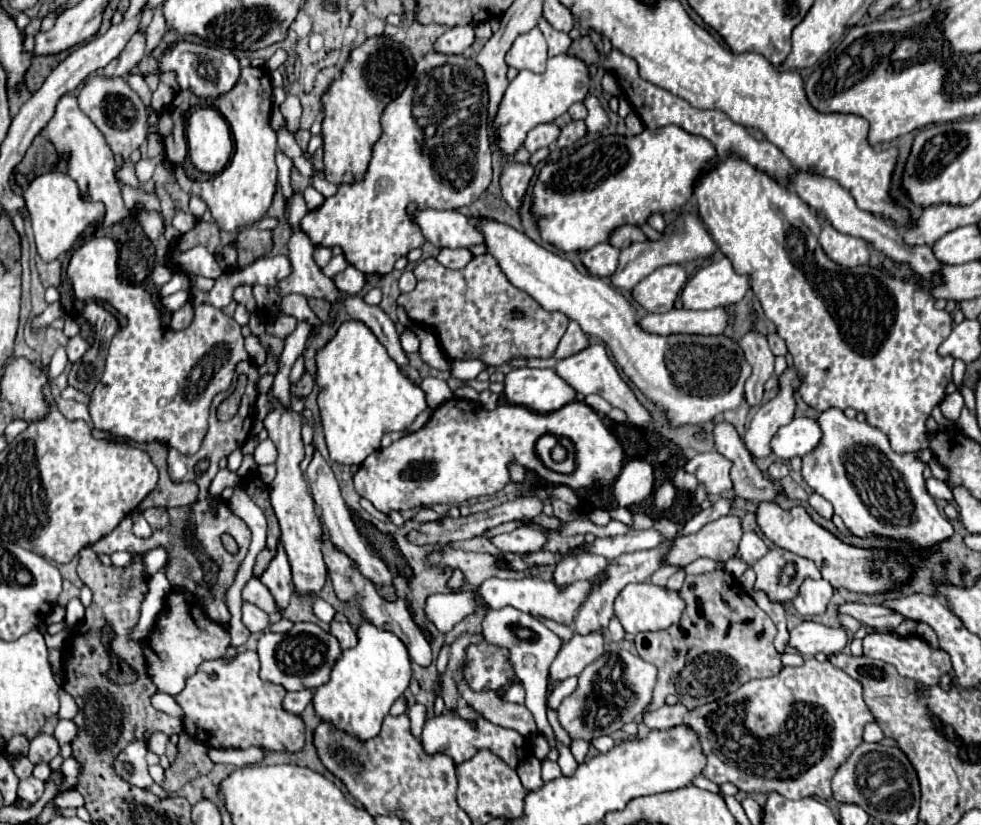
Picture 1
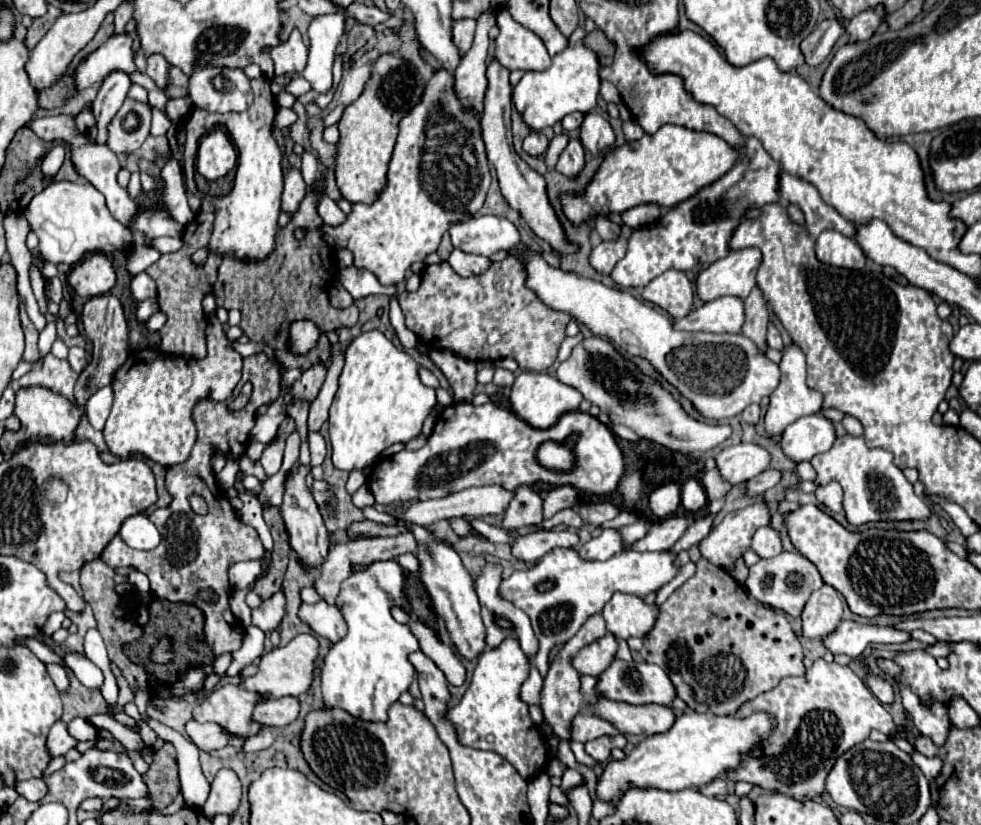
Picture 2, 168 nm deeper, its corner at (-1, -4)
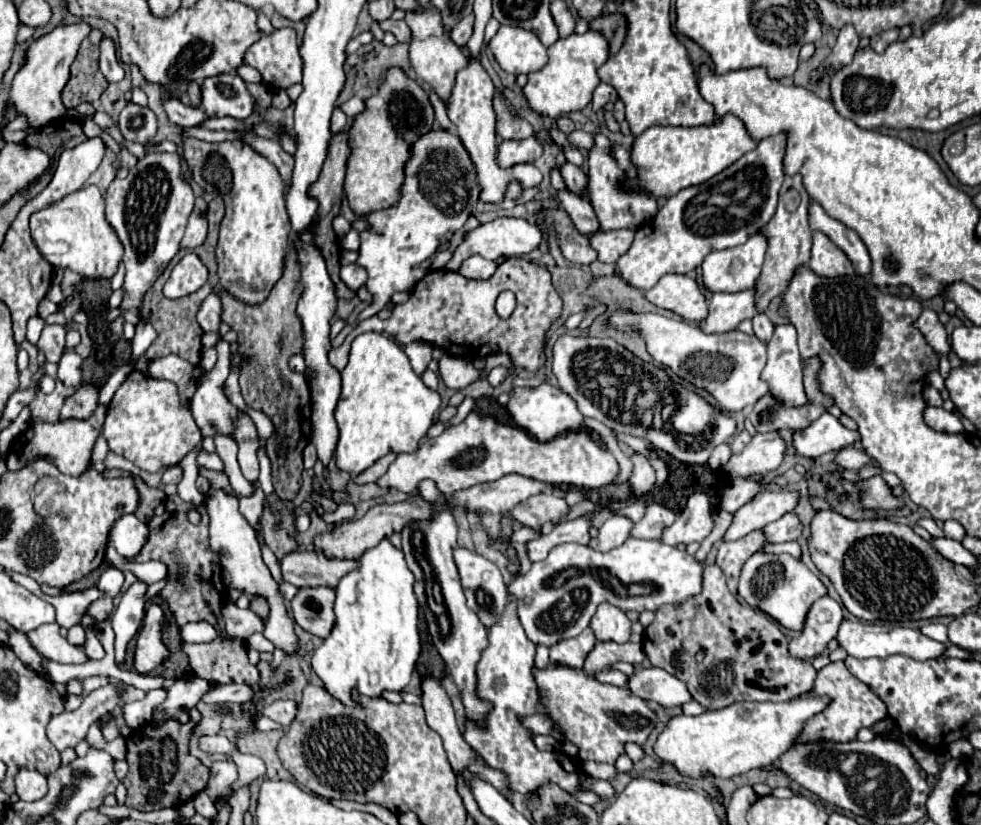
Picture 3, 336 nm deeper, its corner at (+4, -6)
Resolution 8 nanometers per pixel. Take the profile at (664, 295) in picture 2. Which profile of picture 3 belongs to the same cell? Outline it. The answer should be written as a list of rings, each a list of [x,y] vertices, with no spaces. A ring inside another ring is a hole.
[[[665,275],[653,289],[645,291],[645,297],[653,305],[669,309],[687,321],[701,323],[709,313],[701,285],[687,275]]]

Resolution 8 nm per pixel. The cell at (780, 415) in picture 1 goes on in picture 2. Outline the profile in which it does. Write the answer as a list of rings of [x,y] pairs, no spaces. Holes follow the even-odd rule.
[[[790,345],[786,349],[782,349],[782,361],[780,361],[780,371],[782,371],[782,377],[780,377],[780,385],[778,389],[774,389],[774,393],[770,395],[770,407],[764,415],[764,427],[766,427],[766,433],[776,437],[776,435],[782,435],[782,431],[794,423],[796,419],[804,417],[804,415],[814,415],[820,411],[822,407],[822,395],[818,391],[812,391],[808,389],[806,385],[806,359],[804,359],[804,353],[796,347],[796,345]]]

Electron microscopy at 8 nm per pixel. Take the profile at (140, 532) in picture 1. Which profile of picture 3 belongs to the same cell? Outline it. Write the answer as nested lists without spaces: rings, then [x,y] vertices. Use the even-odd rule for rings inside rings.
[[[127,513],[115,521],[109,533],[109,543],[119,551],[119,555],[131,559],[133,551],[141,551],[141,547],[145,545],[145,535],[149,535],[147,525],[133,513]]]

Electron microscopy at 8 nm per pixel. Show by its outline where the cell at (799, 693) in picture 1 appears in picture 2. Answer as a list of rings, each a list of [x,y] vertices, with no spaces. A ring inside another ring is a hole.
[[[818,659],[806,669],[806,675],[782,679],[774,689],[740,705],[732,717],[742,719],[758,711],[770,713],[776,721],[770,737],[766,737],[762,745],[756,745],[754,753],[742,757],[738,769],[728,769],[724,775],[734,783],[748,781],[756,787],[778,791],[798,801],[820,797],[826,791],[826,777],[830,775],[834,761],[838,761],[838,757],[850,747],[868,739],[872,729],[880,729],[890,739],[896,737],[902,751],[914,751],[908,739],[898,737],[898,727],[890,713],[848,665]]]

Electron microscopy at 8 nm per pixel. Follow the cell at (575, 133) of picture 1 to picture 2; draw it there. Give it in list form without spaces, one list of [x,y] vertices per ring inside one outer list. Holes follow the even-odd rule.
[[[572,137],[566,145],[566,149],[562,151],[556,169],[564,175],[576,175],[580,169],[584,167],[584,147],[582,141]]]

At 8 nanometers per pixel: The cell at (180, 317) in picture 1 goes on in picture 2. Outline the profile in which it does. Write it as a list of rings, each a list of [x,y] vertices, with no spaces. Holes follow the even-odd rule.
[[[198,213],[192,223],[184,227],[182,241],[184,245],[168,255],[162,255],[156,263],[152,263],[146,273],[156,281],[158,285],[158,303],[160,309],[168,315],[166,325],[160,329],[160,349],[170,355],[186,355],[186,357],[204,357],[206,355],[206,341],[204,341],[204,329],[206,329],[206,315],[202,311],[202,297],[212,289],[216,281],[218,267],[222,263],[222,257],[218,253],[208,253],[204,265],[194,265],[192,255],[210,243],[210,233],[214,225],[214,213]]]

